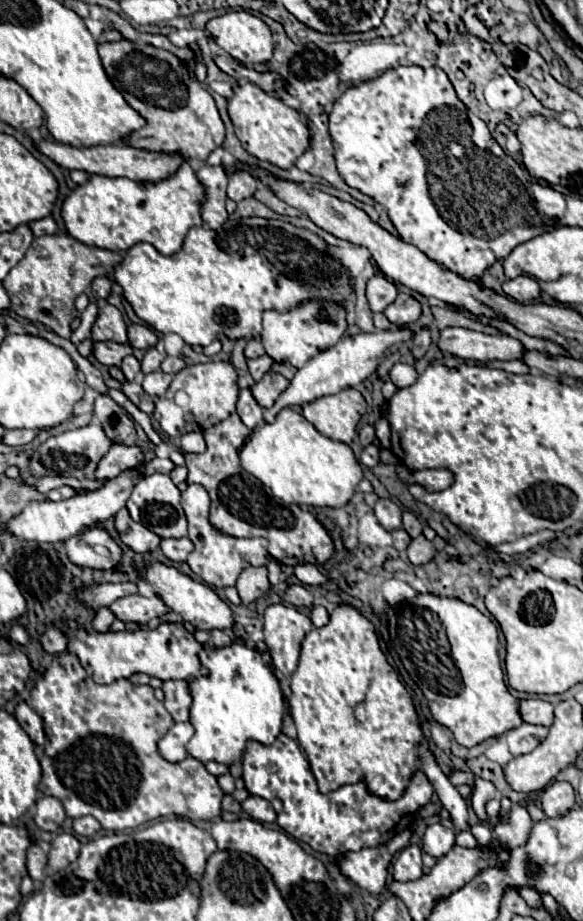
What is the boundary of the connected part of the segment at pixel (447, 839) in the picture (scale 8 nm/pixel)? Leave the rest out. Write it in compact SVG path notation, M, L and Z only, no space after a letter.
M429 824L423 834L423 852L441 858L455 846L455 832L443 824Z

